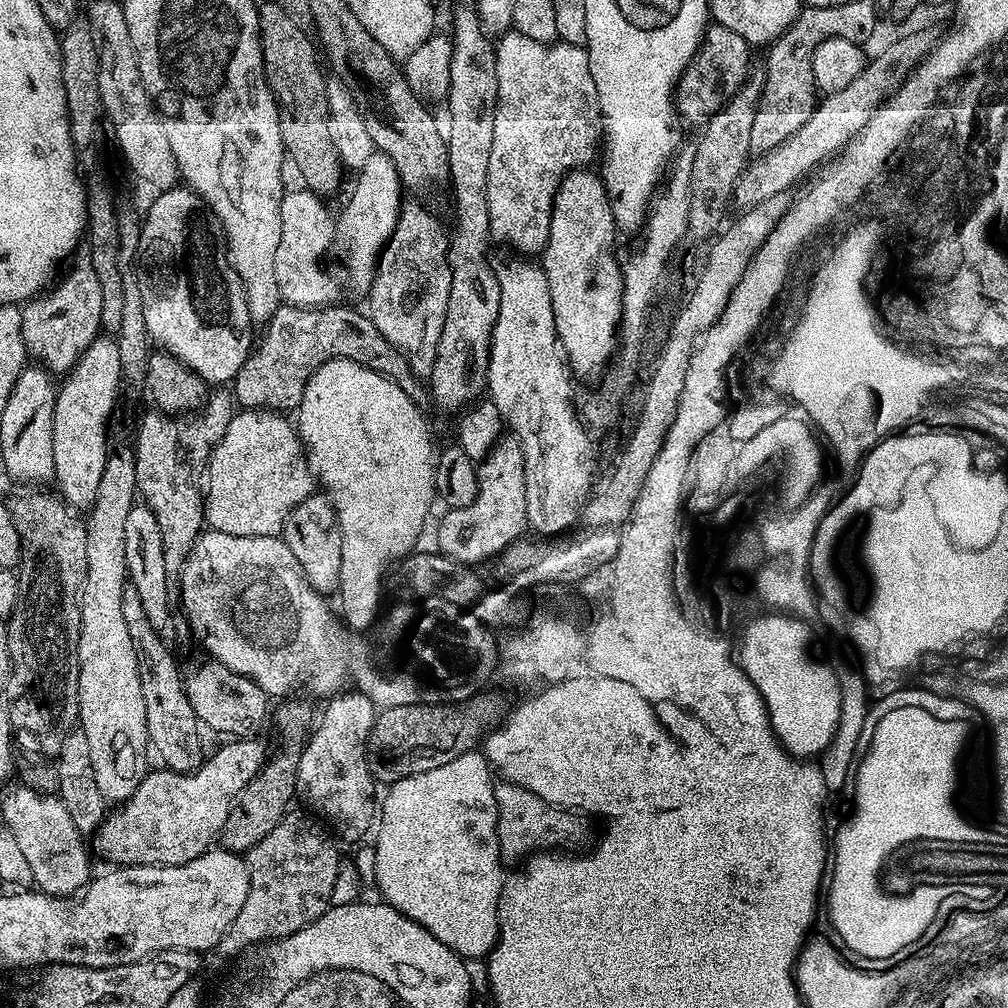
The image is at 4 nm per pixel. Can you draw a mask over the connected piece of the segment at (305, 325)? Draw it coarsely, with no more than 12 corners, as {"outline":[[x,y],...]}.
{"outline":[[281,304],[232,384],[246,410],[295,411],[330,360],[430,394],[371,317]]}

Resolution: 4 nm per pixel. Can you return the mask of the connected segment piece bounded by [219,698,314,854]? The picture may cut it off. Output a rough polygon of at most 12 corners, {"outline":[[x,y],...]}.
{"outline":[[300,698],[275,705],[284,745],[236,796],[219,843],[247,853],[297,795],[314,724]]}

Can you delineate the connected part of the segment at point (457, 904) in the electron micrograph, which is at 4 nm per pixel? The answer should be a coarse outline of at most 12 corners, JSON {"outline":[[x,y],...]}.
{"outline":[[473,750],[378,808],[383,903],[469,961],[500,933],[494,772]]}

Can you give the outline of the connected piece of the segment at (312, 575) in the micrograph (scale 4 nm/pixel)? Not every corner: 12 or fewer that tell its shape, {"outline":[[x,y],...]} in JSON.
{"outline":[[327,495],[298,502],[282,539],[316,592],[339,589],[342,534]]}

